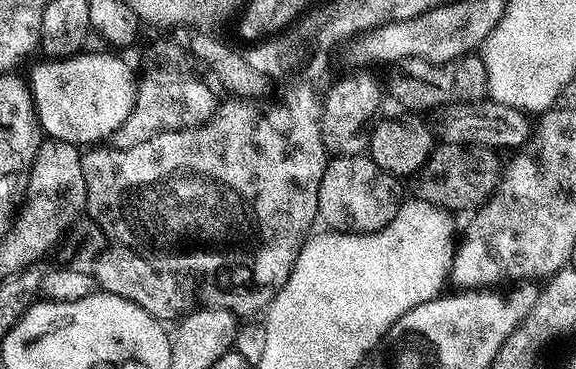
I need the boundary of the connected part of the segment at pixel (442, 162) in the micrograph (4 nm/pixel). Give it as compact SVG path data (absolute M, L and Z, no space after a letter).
M447 142L434 146L429 159L415 176L416 198L440 207L442 211L472 212L488 202L501 186L503 159L501 163L497 155L500 154L491 147L467 147L459 143Z

